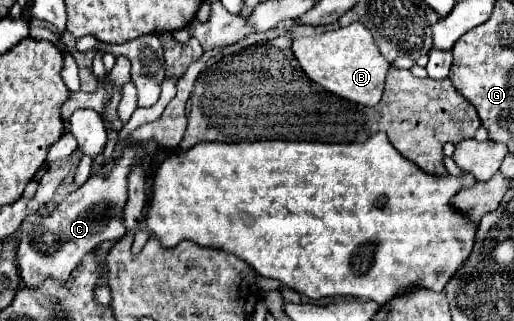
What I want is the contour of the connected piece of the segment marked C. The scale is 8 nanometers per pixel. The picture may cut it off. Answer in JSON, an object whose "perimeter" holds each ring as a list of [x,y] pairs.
{"perimeter":[[[126,146],[122,158],[104,166],[100,176],[90,176],[78,190],[70,192],[48,216],[30,212],[20,226],[20,240],[16,262],[20,268],[20,278],[26,286],[40,286],[46,276],[66,280],[70,272],[82,262],[84,254],[96,248],[104,240],[118,240],[126,234],[120,216],[128,200],[126,176],[136,162],[142,162],[142,146]]]}

